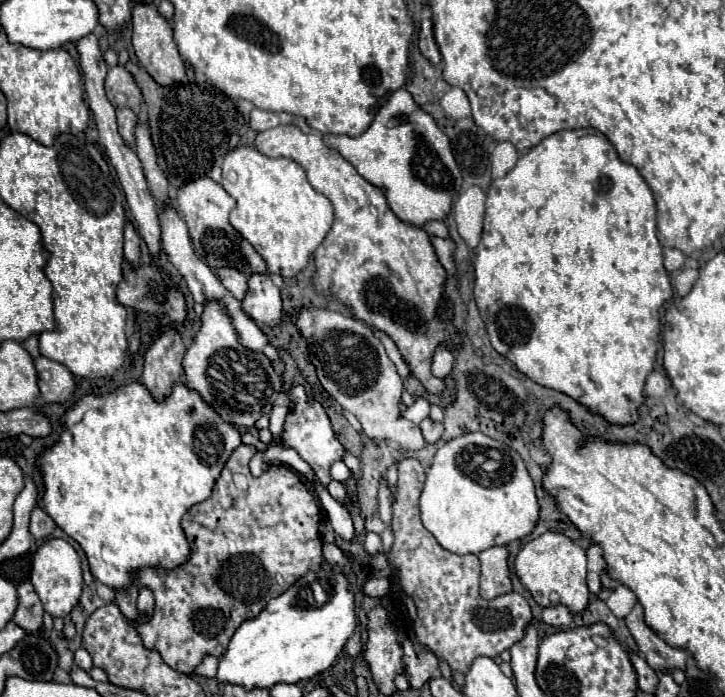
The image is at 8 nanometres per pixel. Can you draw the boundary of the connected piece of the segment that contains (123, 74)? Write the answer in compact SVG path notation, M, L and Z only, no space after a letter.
M115 65L107 71L107 79L105 79L105 91L107 97L113 105L121 105L121 107L129 107L133 113L143 113L143 97L141 97L141 89L137 87L133 75L121 67Z

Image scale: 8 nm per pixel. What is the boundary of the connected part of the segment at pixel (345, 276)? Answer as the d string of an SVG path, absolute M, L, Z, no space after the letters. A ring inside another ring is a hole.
M279 125L257 133L255 149L267 157L289 157L297 161L313 185L335 207L335 221L315 251L315 289L345 303L357 319L373 329L385 331L397 345L411 373L427 391L439 395L443 381L431 375L431 357L439 343L457 349L461 339L449 323L437 319L435 309L443 305L445 269L435 257L429 235L401 221L387 203L385 193L363 179L355 167L335 149L323 143L321 133L305 135L297 125Z

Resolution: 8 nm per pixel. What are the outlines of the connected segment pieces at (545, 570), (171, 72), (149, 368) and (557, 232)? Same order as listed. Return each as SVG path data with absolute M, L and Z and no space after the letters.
M543 533L537 539L529 541L515 557L515 573L521 583L529 589L535 603L541 607L565 605L571 613L581 613L589 603L589 589L585 583L587 575L587 557L585 549L573 543L561 533Z
M135 3L133 7L133 47L135 47L135 55L139 63L159 85L171 85L171 83L179 83L181 79L185 79L185 65L173 41L173 29L169 21L165 21L159 15L153 3L151 5Z
M167 329L145 353L145 369L143 369L143 385L149 389L155 401L165 401L171 393L173 385L181 381L185 345L177 329Z
M557 131L549 137L545 137L539 145L529 149L525 155L519 157L517 165L507 173L499 175L501 179L493 181L493 169L491 169L491 187L483 187L487 193L487 211L485 211L485 223L483 223L483 237L475 255L477 261L477 307L479 313L487 325L489 339L493 347L507 355L521 373L525 373L535 383L561 391L575 401L589 407L593 413L603 415L607 421L617 425L629 425L637 421L637 409L645 401L643 397L643 385L647 375L653 371L655 355L657 355L657 343L659 343L659 307L671 299L673 289L669 283L669 275L663 267L663 251L657 241L657 225L655 225L655 199L643 177L637 173L637 169L629 163L623 163L615 151L615 147L609 143L609 139L603 133L589 131L587 135L579 137L579 131Z

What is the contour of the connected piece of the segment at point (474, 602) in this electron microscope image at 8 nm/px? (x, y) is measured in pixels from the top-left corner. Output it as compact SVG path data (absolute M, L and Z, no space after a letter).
M401 459L397 469L399 491L393 501L391 521L395 543L389 553L379 553L371 557L369 563L373 565L375 575L393 581L393 591L399 591L407 607L417 641L437 657L443 657L453 671L465 673L475 657L485 655L495 659L521 641L533 619L531 607L519 593L499 595L493 601L485 601L479 595L480 561L477 561L477 555L455 555L445 551L421 523L419 495L425 479L421 463L415 459Z

